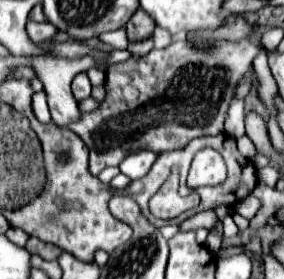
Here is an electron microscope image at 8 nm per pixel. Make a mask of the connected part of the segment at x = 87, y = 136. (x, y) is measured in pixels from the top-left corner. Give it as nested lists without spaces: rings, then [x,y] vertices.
[[[174,40],[168,48],[164,48],[164,50],[152,50],[152,52],[150,52],[148,56],[144,56],[144,58],[138,58],[138,60],[128,58],[126,62],[110,64],[110,66],[108,66],[108,72],[106,72],[106,82],[104,82],[104,86],[106,86],[106,98],[104,98],[104,102],[102,102],[94,112],[82,112],[80,120],[68,124],[68,128],[70,128],[72,132],[76,132],[76,134],[86,142],[86,146],[90,148],[90,172],[96,176],[96,174],[100,174],[106,166],[118,166],[130,152],[138,152],[138,150],[148,148],[148,150],[160,154],[160,152],[184,148],[184,144],[188,144],[188,140],[196,138],[196,136],[206,136],[206,134],[212,134],[212,136],[214,136],[214,134],[220,134],[220,132],[224,130],[226,110],[228,110],[228,106],[230,106],[232,98],[234,98],[234,88],[236,88],[236,84],[240,82],[240,78],[246,74],[246,70],[252,66],[252,60],[254,60],[254,56],[258,54],[260,48],[262,48],[260,42],[254,44],[252,40],[242,40],[242,42],[216,42],[216,46],[214,46],[212,50],[196,50],[196,48],[192,48],[186,40]]]

